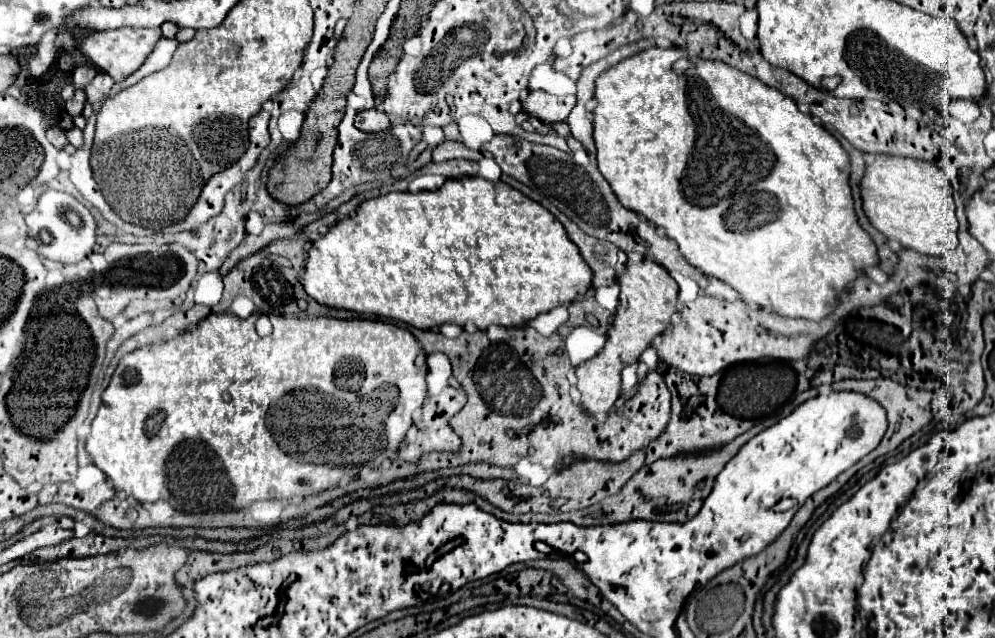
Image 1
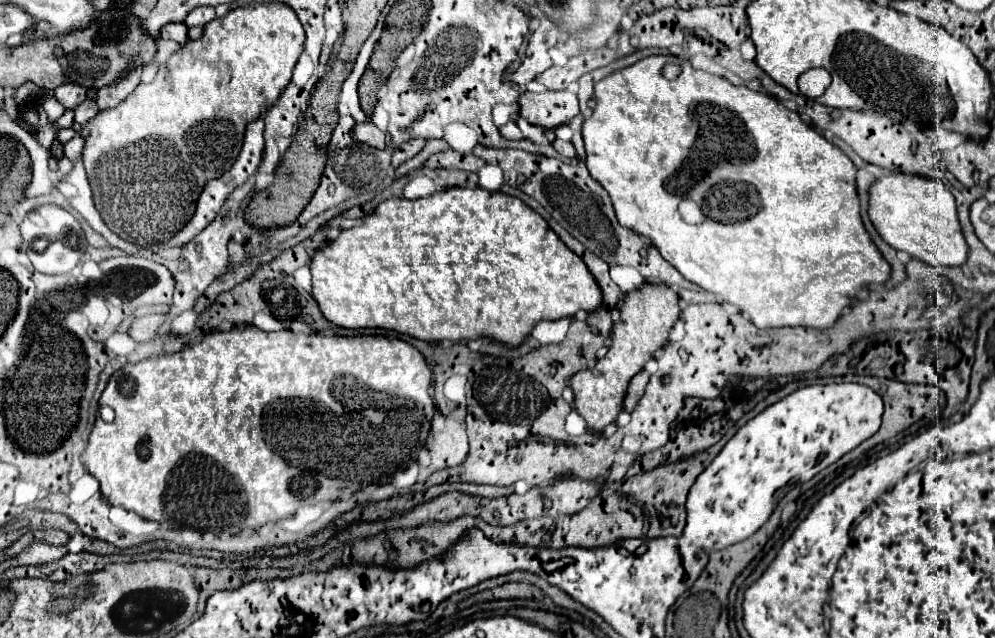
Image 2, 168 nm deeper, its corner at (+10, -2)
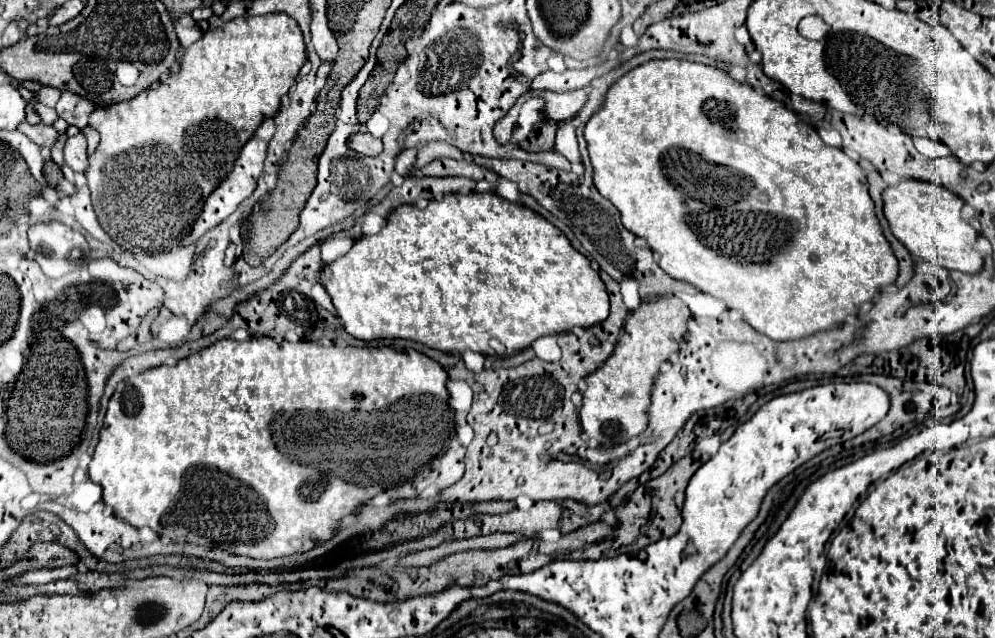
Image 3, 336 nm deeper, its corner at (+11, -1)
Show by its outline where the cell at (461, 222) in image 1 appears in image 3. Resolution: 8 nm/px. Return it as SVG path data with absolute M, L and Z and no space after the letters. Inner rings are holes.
M473 191L469 195L445 195L441 201L431 199L425 209L419 209L415 205L399 205L395 211L389 213L387 225L379 231L377 237L361 235L359 239L355 239L353 247L343 257L325 265L323 273L329 273L329 275L321 275L321 285L331 295L337 317L341 319L345 331L361 341L411 339L411 341L423 343L439 351L459 351L461 353L465 349L471 349L483 355L493 355L489 341L499 339L507 347L507 355L511 355L515 349L529 347L537 337L563 333L573 327L591 327L595 323L601 323L609 315L609 297L605 291L605 283L601 281L599 273L591 267L589 259L577 249L573 249L569 239L557 227L553 227L547 219L543 219L539 213L535 213L533 209L521 203L509 203L495 193Z

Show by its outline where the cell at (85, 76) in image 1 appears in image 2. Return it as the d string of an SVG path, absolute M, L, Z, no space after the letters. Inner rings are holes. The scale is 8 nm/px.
M62 84L54 92L56 92L56 100L66 110L76 110L86 100L86 90L82 86L76 86L76 84Z

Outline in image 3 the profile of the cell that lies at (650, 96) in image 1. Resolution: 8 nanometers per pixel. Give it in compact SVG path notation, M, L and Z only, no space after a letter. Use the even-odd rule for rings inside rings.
M653 59L643 63L641 67L635 67L633 71L625 73L617 83L613 83L613 87L609 87L609 91L605 93L605 103L597 113L591 115L591 119L585 125L585 139L593 165L593 183L597 191L619 209L621 223L625 225L625 229L629 229L637 237L643 237L647 245L659 255L661 269L671 277L687 281L703 293L709 293L725 301L729 309L739 309L743 313L743 319L755 331L771 339L801 339L825 331L833 325L841 325L847 319L849 311L851 315L855 315L863 301L871 301L879 287L895 283L899 275L897 259L887 239L883 237L881 225L875 217L875 207L867 193L867 179L861 165L847 157L841 149L825 145L817 135L815 127L803 123L795 111L789 111L783 103L763 93L757 93L749 85L737 83L717 67L681 59Z

